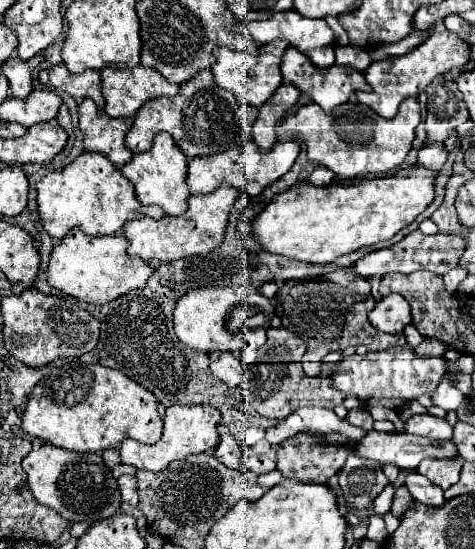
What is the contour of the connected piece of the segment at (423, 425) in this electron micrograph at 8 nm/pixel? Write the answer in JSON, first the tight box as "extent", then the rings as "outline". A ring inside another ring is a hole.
{"extent":[404,414,454,440],"outline":[[[420,414],[420,416],[412,416],[410,420],[404,422],[404,432],[416,434],[416,436],[426,436],[426,438],[436,438],[436,440],[446,440],[446,438],[452,438],[454,430],[446,422],[446,418]]]}

